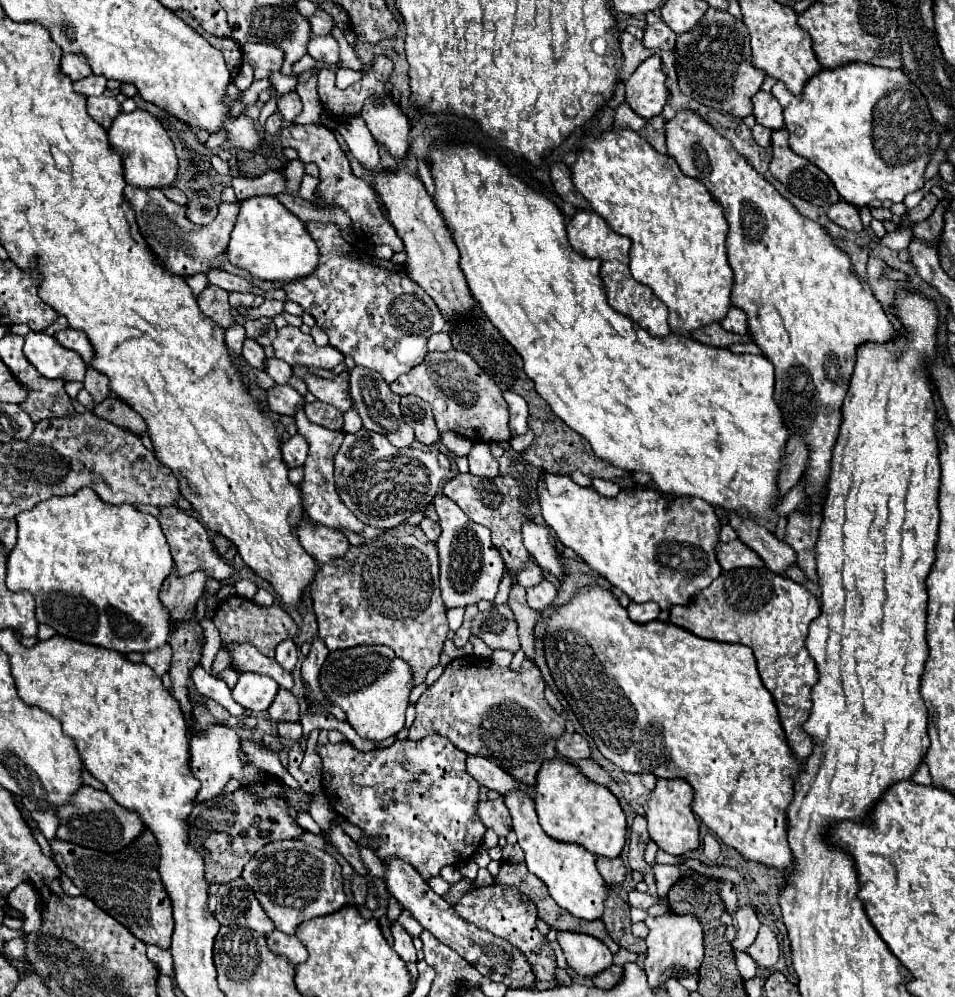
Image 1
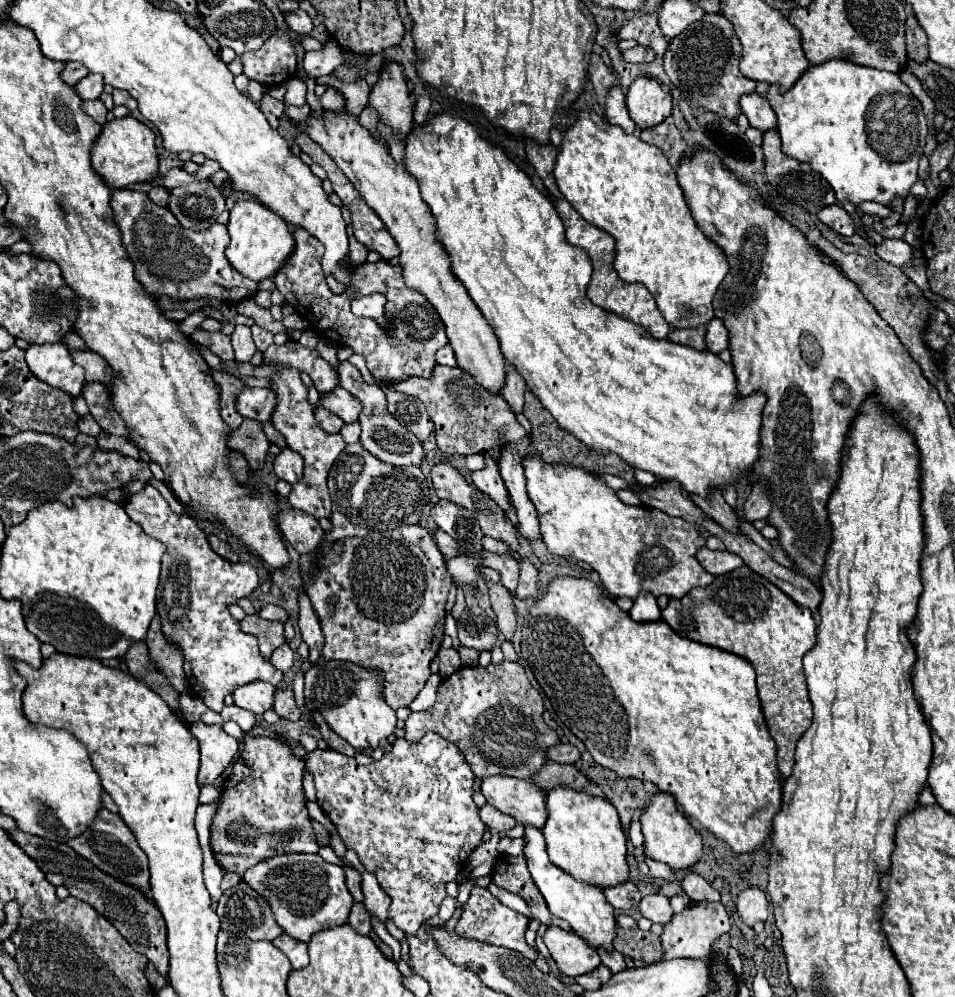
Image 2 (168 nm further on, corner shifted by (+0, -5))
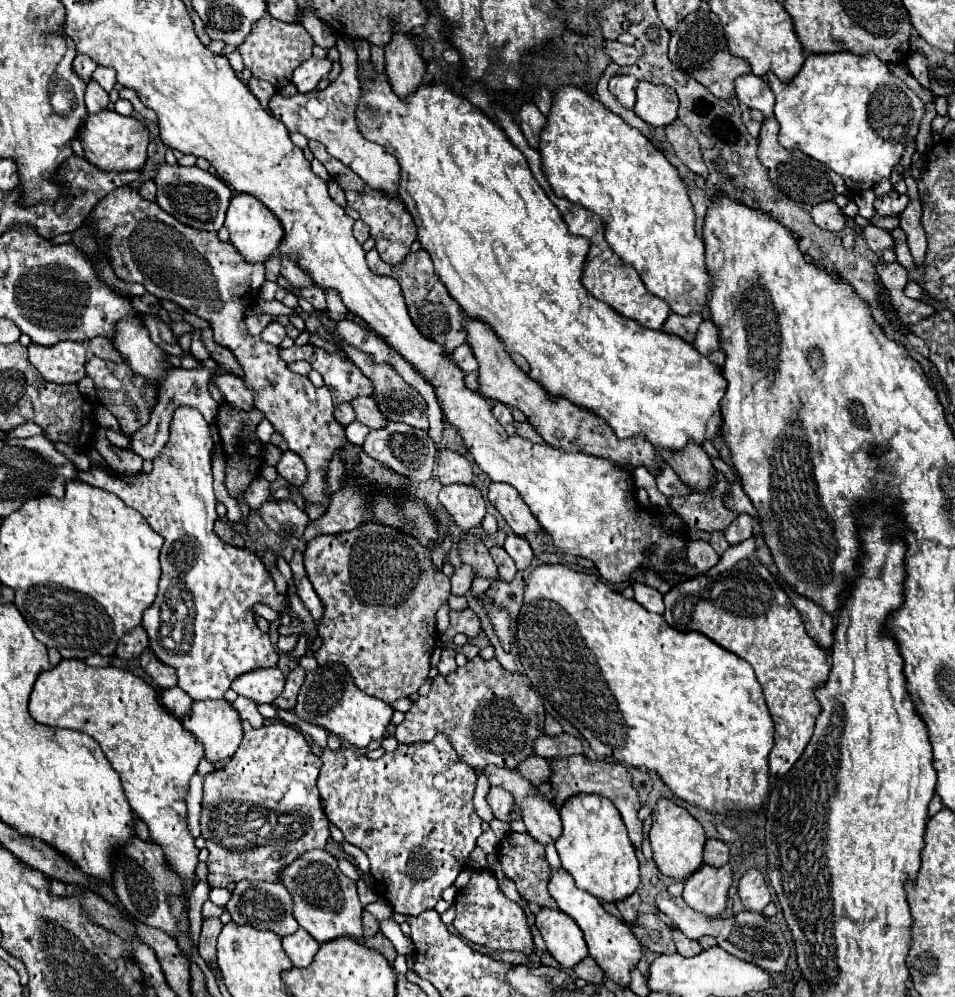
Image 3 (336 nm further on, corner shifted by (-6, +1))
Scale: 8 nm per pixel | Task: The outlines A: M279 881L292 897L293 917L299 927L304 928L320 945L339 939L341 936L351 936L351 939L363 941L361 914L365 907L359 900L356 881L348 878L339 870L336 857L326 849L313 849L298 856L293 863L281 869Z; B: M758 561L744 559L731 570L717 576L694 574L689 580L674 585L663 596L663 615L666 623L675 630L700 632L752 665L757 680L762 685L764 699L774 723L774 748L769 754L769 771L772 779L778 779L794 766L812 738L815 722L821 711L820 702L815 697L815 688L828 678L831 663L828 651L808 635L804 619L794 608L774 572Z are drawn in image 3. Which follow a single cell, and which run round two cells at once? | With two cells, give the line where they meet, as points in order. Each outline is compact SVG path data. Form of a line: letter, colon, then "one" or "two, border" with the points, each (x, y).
A: one
B: one

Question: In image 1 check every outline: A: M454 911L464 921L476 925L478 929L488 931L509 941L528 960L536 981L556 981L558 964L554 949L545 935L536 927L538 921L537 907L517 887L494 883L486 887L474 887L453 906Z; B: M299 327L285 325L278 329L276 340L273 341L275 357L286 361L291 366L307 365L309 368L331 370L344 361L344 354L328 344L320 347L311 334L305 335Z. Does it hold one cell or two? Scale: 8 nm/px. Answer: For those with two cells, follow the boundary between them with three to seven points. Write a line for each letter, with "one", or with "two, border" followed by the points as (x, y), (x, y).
A: one
B: one

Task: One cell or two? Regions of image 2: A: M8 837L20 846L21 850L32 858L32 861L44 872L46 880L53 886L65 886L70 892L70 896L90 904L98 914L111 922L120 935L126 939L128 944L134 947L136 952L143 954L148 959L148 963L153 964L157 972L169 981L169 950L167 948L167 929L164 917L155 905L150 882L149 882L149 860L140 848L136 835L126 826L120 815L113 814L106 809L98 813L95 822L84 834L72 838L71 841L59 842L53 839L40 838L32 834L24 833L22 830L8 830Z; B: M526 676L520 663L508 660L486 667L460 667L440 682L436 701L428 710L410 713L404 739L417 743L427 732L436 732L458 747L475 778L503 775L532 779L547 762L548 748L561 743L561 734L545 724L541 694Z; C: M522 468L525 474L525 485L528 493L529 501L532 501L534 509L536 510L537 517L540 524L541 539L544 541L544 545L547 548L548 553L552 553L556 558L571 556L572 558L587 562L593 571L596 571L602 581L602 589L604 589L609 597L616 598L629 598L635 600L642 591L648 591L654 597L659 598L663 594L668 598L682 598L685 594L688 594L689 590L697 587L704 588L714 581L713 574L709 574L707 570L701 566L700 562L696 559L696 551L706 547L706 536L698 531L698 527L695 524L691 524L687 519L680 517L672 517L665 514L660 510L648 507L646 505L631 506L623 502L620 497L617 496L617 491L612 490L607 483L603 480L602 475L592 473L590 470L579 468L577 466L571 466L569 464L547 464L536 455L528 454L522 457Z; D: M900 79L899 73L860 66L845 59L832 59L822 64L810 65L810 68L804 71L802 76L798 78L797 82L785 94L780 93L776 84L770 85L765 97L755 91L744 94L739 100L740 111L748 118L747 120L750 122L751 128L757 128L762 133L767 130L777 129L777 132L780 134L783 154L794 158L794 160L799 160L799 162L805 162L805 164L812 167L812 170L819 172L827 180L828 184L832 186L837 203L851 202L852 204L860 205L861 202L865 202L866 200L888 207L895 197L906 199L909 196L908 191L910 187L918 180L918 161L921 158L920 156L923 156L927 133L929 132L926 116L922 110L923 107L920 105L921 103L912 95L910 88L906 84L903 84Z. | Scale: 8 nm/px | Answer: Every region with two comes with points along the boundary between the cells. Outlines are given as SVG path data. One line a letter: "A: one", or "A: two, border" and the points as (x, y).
A: two, border (67, 842), (74, 850), (99, 869), (117, 880), (135, 887), (153, 904)
B: one
C: one
D: two, border (765, 96), (767, 104), (775, 114), (777, 128)

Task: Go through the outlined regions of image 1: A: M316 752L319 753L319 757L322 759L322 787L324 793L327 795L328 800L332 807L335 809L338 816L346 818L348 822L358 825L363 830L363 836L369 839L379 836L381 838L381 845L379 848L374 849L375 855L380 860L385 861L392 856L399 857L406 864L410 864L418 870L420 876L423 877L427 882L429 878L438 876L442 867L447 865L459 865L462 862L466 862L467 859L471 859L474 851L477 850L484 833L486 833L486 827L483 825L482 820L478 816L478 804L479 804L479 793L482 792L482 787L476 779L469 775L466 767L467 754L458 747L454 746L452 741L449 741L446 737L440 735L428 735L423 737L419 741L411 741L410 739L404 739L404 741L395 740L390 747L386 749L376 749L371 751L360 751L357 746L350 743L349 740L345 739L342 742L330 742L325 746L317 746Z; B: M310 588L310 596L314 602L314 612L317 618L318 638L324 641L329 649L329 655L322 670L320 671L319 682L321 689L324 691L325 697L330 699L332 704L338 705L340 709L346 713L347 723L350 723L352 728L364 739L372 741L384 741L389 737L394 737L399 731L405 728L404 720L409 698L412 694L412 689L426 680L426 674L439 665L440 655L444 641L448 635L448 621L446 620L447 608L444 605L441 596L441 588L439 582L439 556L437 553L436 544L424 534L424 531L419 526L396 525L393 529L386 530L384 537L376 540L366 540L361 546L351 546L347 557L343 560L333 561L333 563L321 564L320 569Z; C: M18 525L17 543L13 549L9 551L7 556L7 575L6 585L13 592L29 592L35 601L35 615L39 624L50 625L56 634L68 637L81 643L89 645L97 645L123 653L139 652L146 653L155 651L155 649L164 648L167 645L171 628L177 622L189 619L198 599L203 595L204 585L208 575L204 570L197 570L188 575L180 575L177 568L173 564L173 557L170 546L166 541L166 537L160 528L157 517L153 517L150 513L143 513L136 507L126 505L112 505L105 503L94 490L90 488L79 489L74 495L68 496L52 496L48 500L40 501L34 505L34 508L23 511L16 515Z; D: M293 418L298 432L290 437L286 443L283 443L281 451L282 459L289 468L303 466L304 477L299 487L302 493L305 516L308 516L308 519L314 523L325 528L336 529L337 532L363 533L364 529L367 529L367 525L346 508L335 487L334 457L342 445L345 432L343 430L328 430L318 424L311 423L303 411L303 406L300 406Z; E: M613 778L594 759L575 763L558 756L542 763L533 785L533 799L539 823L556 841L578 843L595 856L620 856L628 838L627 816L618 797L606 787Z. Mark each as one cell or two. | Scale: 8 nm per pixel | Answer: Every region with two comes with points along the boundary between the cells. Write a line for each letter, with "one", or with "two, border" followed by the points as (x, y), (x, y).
A: one
B: two, border (329, 652), (357, 644), (385, 644), (411, 667), (414, 685)
C: two, border (174, 565), (165, 577), (158, 596), (169, 611), (172, 626)
D: two, border (297, 434), (307, 442), (308, 446), (303, 466)
E: two, border (573, 763), (590, 779), (605, 786)

